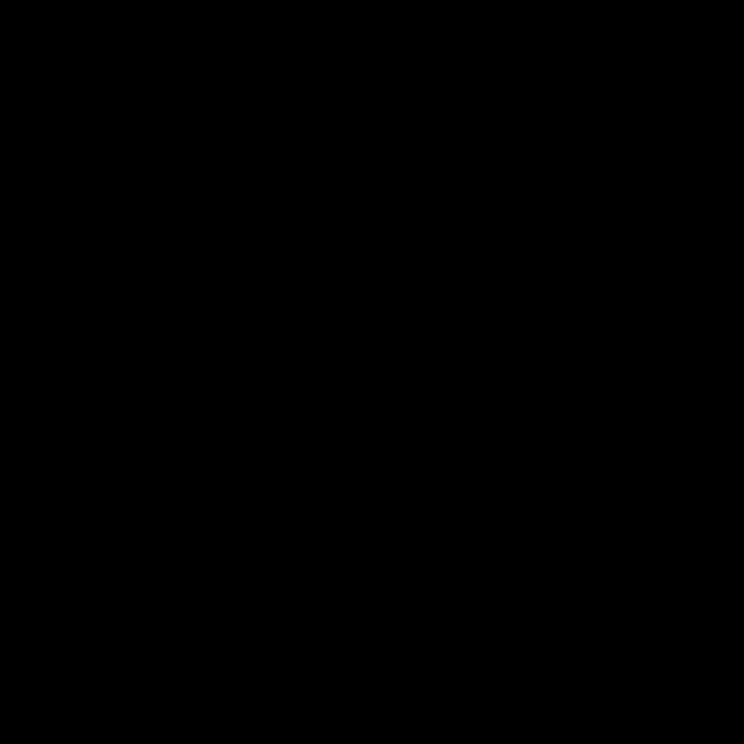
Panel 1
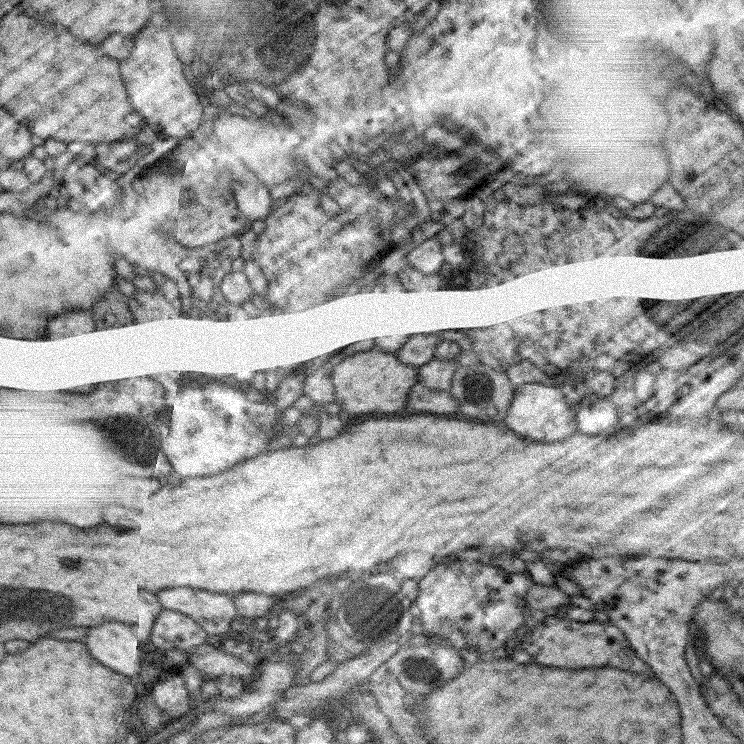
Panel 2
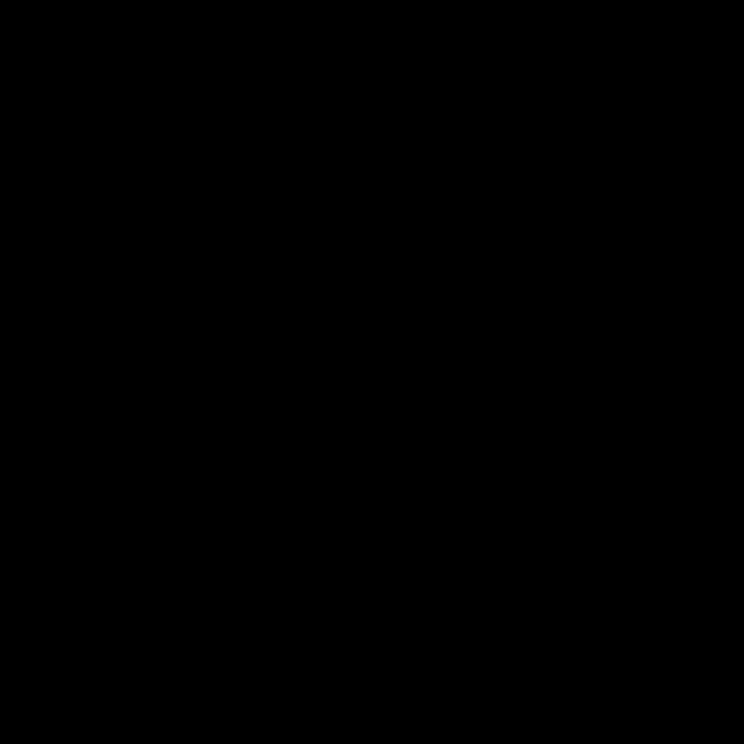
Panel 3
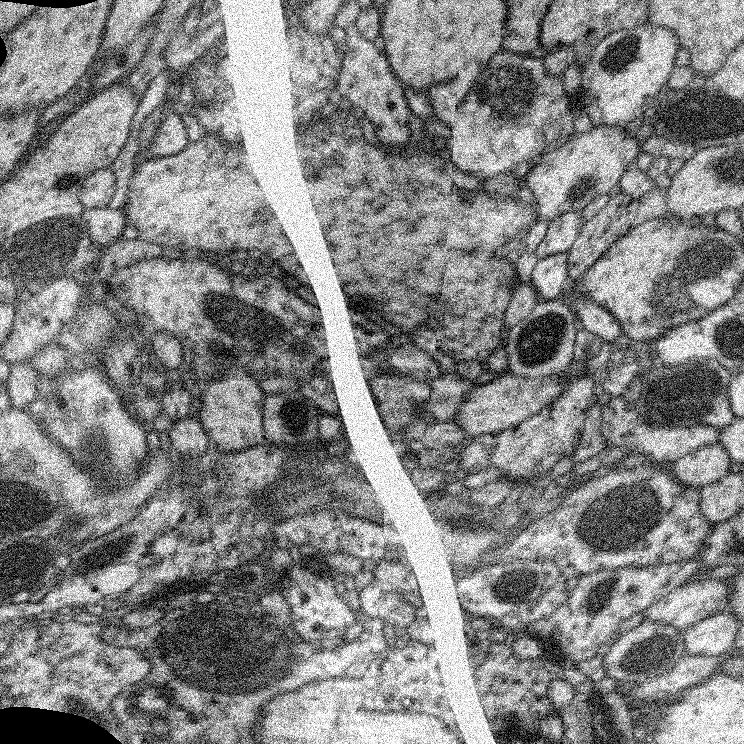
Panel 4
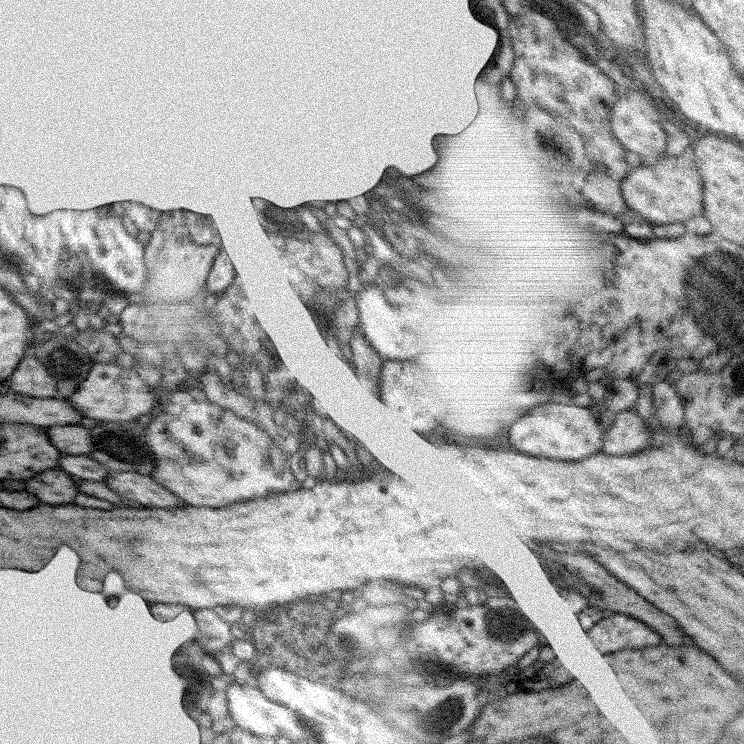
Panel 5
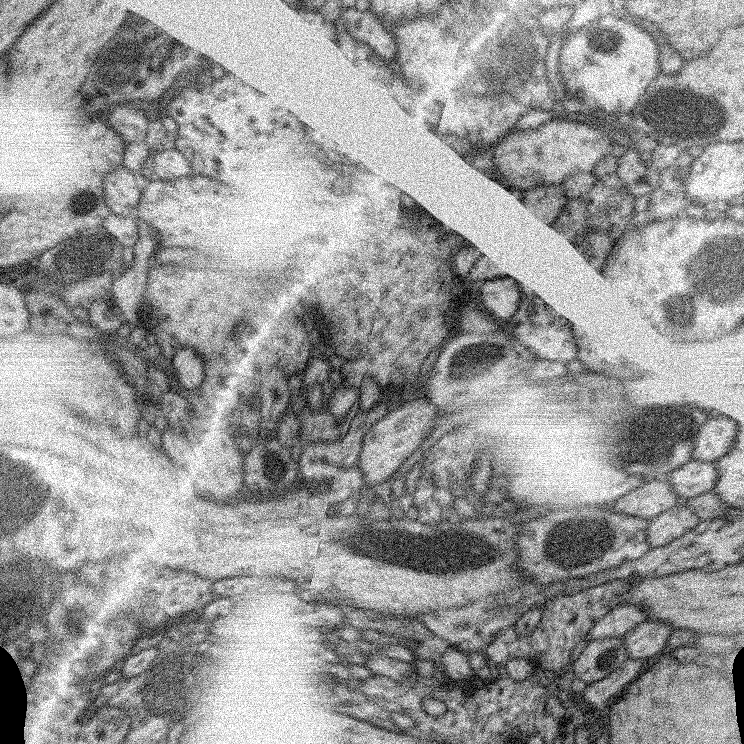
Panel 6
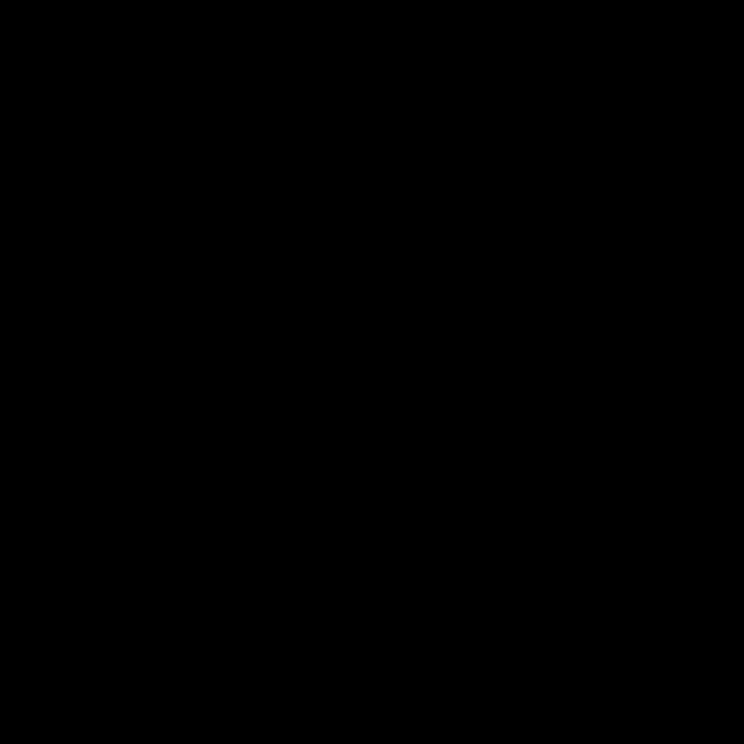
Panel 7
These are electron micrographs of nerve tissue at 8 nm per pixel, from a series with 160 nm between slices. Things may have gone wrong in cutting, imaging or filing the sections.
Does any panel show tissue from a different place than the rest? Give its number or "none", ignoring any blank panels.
none

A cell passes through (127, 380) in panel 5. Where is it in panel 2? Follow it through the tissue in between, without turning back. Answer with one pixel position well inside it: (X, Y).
(138, 395)

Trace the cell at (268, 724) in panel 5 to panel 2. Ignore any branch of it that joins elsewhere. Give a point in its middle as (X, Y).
(212, 662)

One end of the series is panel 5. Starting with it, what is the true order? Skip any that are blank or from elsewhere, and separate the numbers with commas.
5, 2, 6, 4

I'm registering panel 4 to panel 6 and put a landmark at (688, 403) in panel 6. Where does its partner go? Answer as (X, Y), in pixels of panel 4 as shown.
(707, 359)

